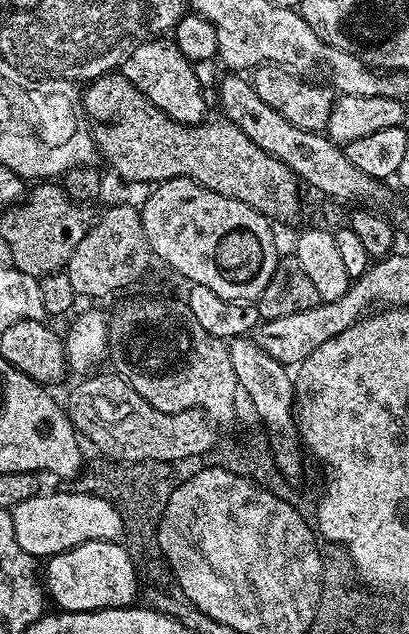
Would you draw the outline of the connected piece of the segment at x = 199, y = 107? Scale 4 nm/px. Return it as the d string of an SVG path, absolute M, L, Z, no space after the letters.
M155 36L141 43L124 60L121 72L154 106L161 108L173 120L187 126L198 126L204 121L207 102L203 99L203 86L195 75L196 67L177 48L174 40Z

